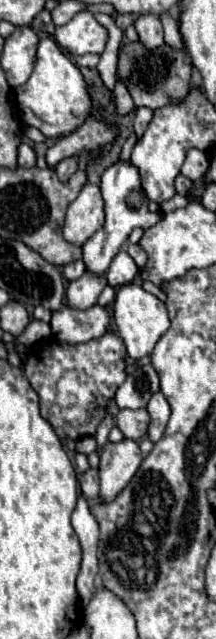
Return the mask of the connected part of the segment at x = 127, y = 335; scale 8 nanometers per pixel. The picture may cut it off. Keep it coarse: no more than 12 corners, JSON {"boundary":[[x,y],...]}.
{"boundary":[[140,283],[118,289],[114,323],[132,359],[170,329],[166,305]]}

